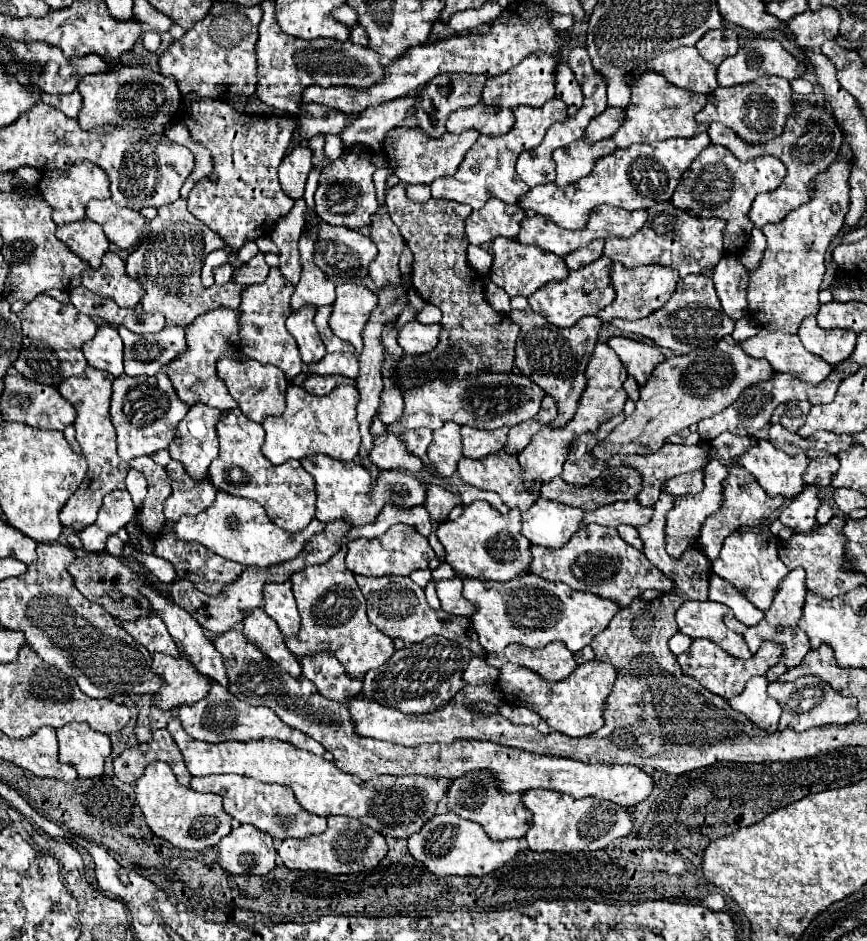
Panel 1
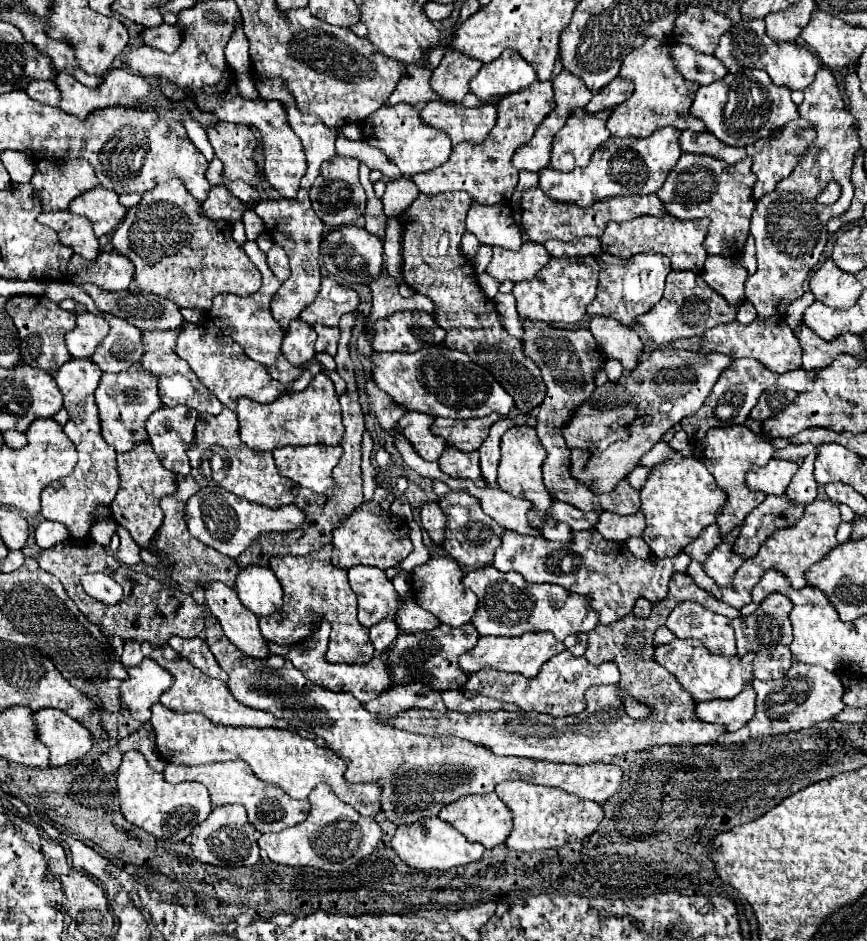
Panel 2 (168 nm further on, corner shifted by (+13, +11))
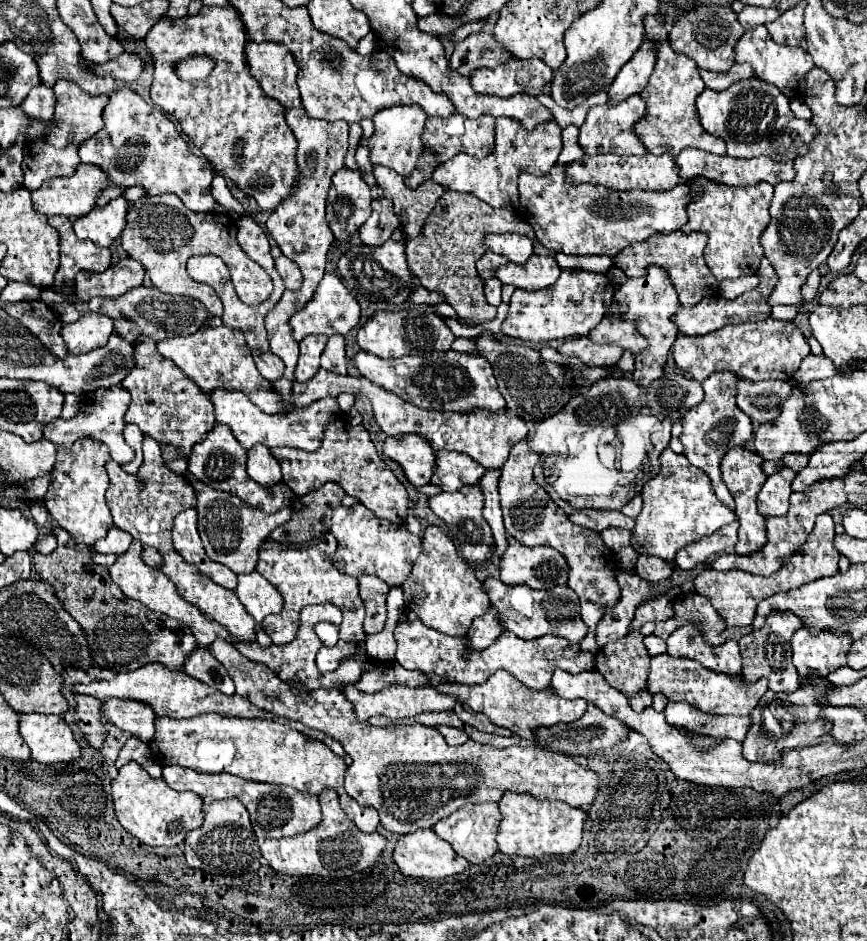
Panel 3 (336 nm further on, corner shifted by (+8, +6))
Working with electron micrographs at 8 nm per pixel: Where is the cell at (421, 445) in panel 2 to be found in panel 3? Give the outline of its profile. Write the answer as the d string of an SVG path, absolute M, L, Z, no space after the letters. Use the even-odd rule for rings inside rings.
M407 433L405 437L387 437L383 453L403 467L405 477L413 485L419 487L431 481L435 469L435 451L425 437L413 433Z

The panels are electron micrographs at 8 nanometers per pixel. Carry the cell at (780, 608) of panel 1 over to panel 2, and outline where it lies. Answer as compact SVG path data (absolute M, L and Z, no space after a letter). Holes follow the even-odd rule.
M770 594L752 616L734 618L732 626L736 630L736 644L738 644L738 656L744 656L748 652L754 652L754 676L758 680L780 680L788 674L792 666L792 654L788 650L788 644L792 642L792 624L790 614L792 602L782 594Z

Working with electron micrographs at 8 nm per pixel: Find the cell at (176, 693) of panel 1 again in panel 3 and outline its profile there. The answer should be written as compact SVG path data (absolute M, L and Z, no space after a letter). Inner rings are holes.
M115 697L107 699L101 711L107 721L133 733L141 741L149 741L155 733L155 713L147 705L141 705L141 701L121 701Z

